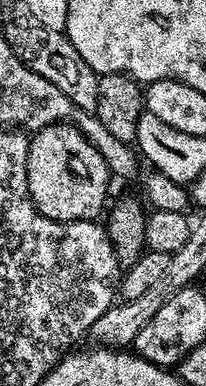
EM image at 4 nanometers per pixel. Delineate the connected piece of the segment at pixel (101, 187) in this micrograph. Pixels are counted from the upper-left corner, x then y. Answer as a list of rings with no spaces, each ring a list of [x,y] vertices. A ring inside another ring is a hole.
[[[67,122],[51,124],[50,126],[40,129],[39,132],[35,133],[35,135],[29,139],[28,189],[30,190],[30,198],[34,202],[34,206],[46,218],[50,218],[51,220],[96,220],[97,217],[99,217],[99,212],[102,210],[104,212],[106,208],[104,203],[106,203],[108,200],[108,180],[110,181],[110,173],[108,171],[108,167],[106,166],[106,162],[102,158],[102,154],[98,154],[96,147],[94,147],[91,142],[87,140],[86,137],[84,137],[75,126],[73,126],[73,124]]]

